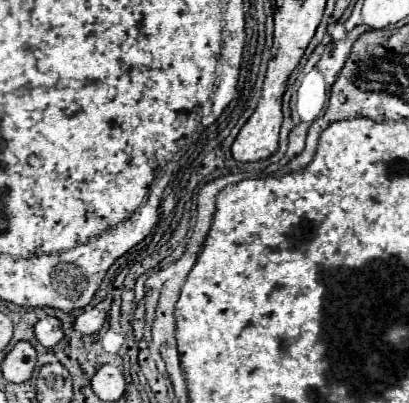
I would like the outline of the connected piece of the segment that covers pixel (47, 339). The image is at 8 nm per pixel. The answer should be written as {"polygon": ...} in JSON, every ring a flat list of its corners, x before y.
{"polygon":[[44,316,36,322,34,326,34,336,36,340,46,346,46,348,54,348,62,338,62,328,60,328,60,320,58,318,52,318,52,316]]}

